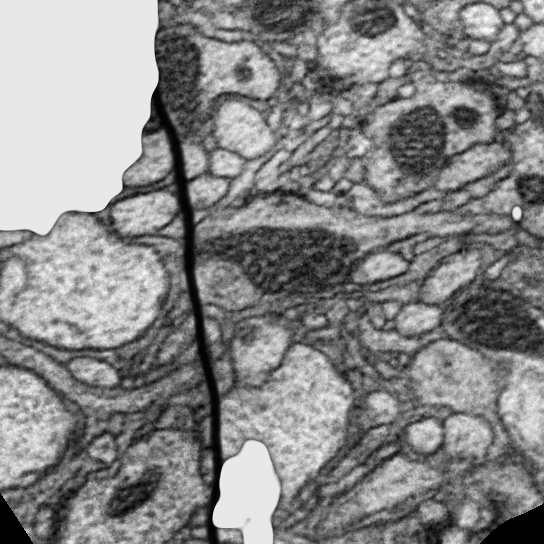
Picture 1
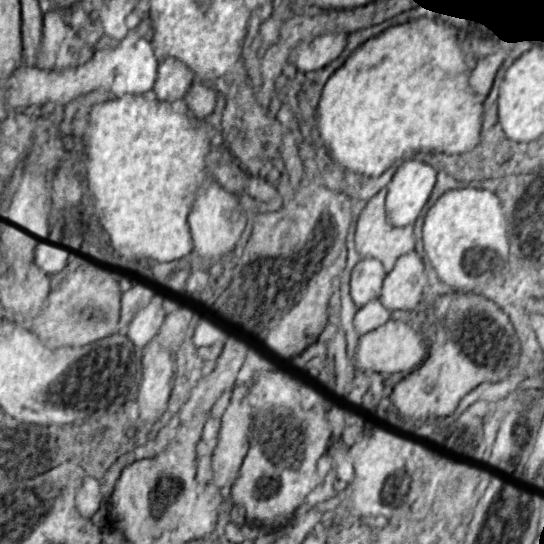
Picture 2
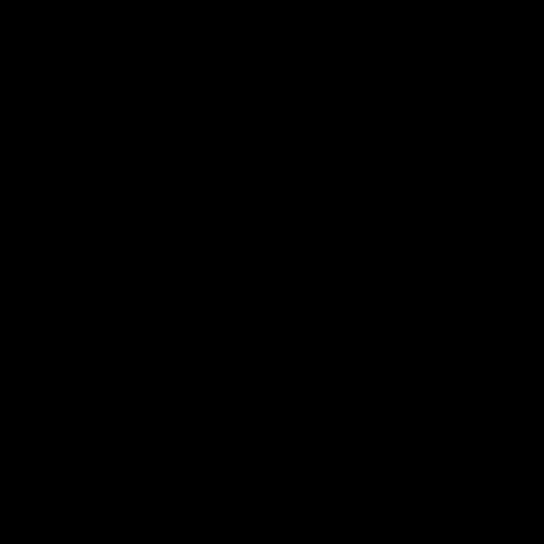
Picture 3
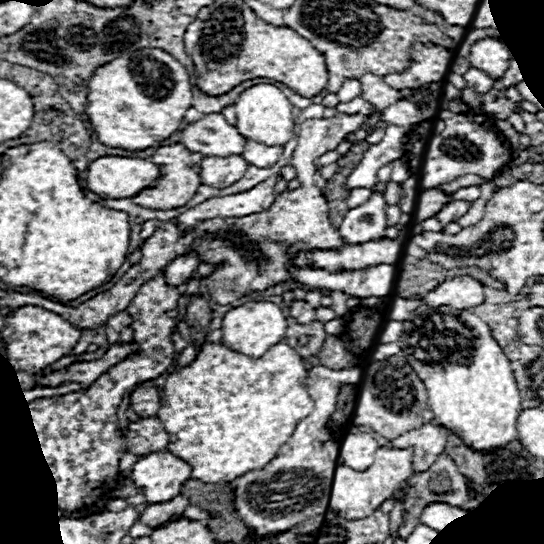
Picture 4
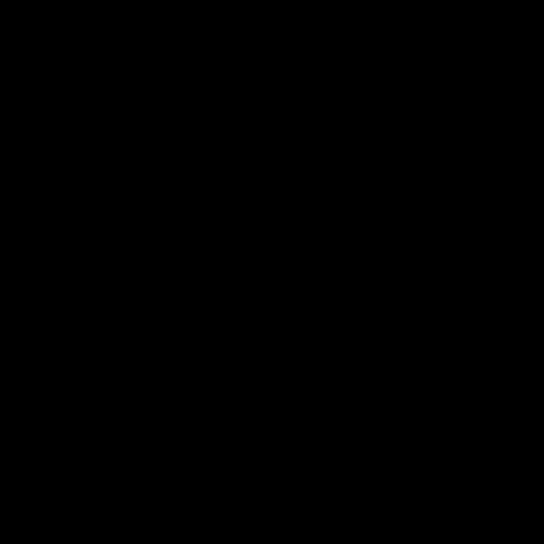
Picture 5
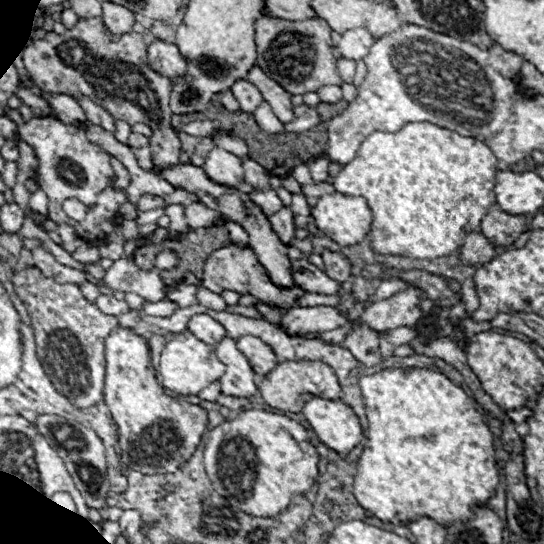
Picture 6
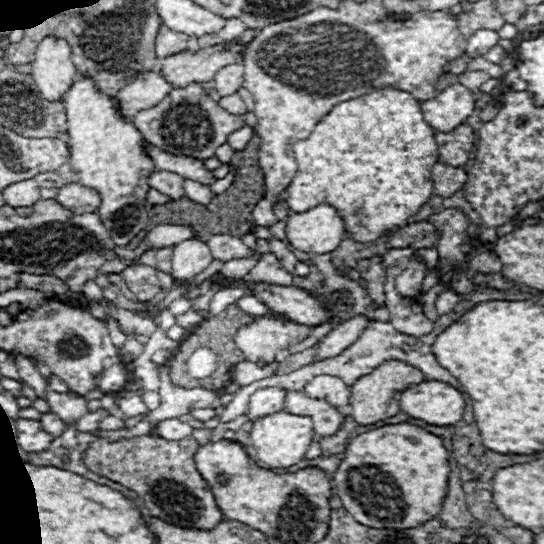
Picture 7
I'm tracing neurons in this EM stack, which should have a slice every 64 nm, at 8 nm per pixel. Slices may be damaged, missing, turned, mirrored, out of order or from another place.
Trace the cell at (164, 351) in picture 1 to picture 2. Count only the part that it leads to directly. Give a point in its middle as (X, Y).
(290, 159)

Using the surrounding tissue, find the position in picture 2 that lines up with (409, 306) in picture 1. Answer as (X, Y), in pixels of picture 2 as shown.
(161, 321)

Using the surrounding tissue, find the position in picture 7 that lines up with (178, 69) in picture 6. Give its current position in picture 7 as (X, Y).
(99, 202)

